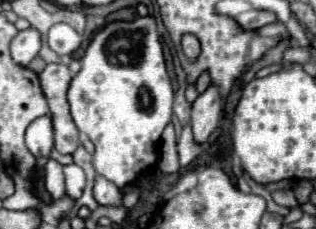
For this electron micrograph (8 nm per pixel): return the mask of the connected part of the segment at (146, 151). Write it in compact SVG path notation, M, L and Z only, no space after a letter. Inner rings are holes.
M152 16L136 18L132 22L112 22L94 34L86 54L82 56L82 70L72 78L68 90L68 102L72 110L72 118L80 132L84 132L96 146L94 152L94 168L98 174L114 182L120 190L132 184L142 170L154 166L156 146L162 136L162 130L172 118L172 100L174 90L170 84L170 76L166 72L162 46L158 40L156 20Z

